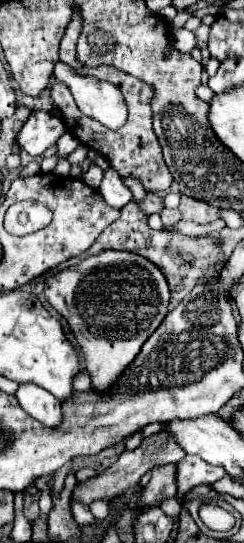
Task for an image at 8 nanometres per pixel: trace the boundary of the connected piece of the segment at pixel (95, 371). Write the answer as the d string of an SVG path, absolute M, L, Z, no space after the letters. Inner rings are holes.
M108 249L98 255L90 255L82 259L74 267L68 267L64 271L50 275L44 281L44 295L46 295L46 301L68 321L76 337L76 343L82 349L84 365L92 379L92 391L108 393L116 385L118 377L134 361L134 357L138 355L138 349L142 349L150 333L154 333L154 329L158 329L160 321L166 317L172 291L168 287L164 273L150 259L130 251Z

